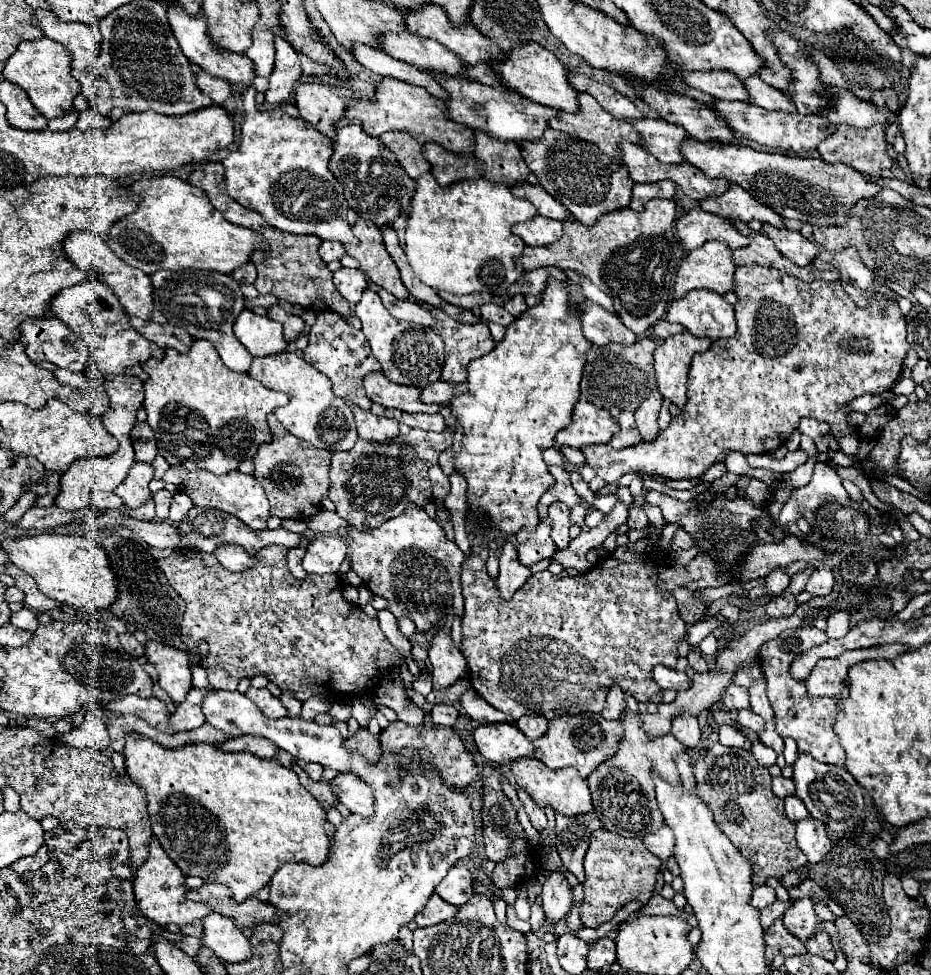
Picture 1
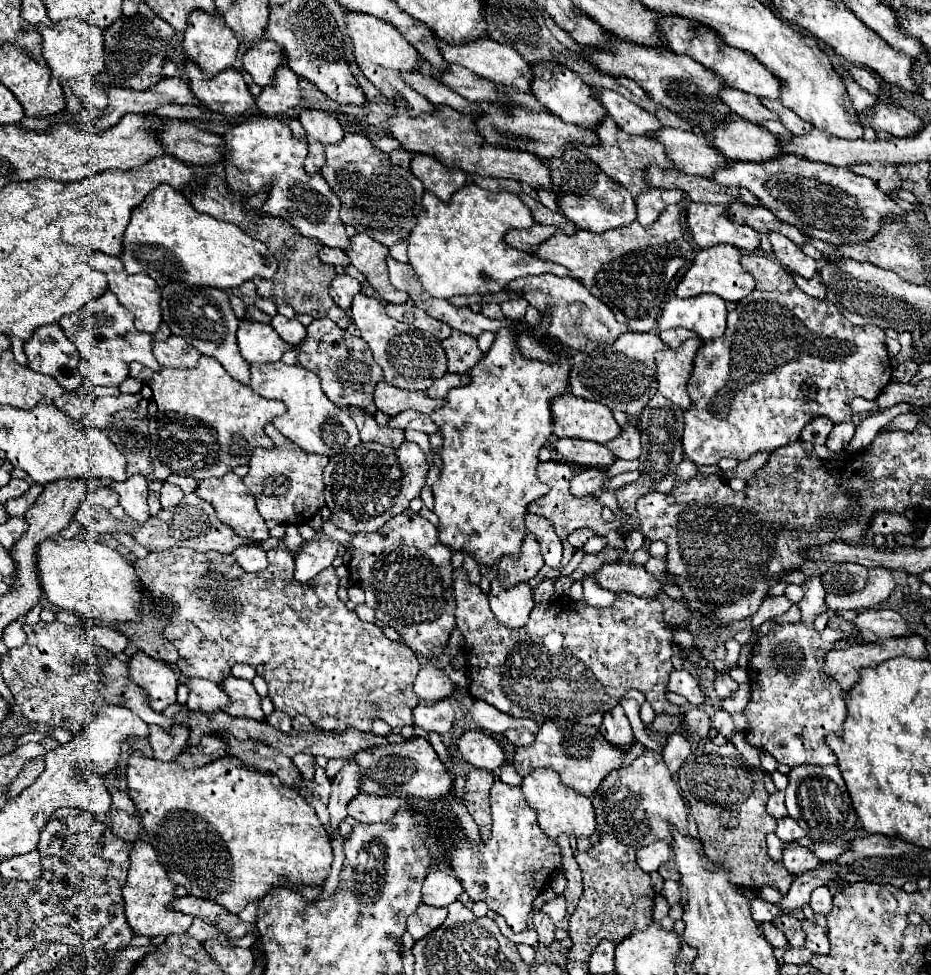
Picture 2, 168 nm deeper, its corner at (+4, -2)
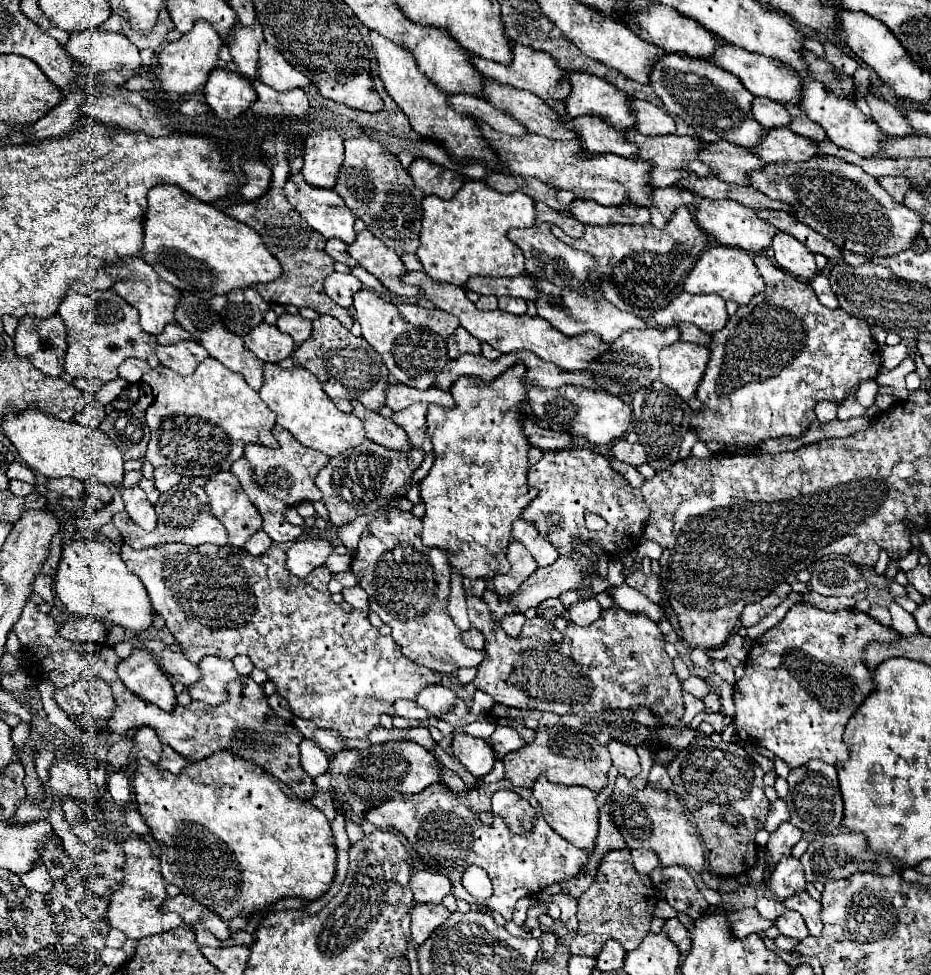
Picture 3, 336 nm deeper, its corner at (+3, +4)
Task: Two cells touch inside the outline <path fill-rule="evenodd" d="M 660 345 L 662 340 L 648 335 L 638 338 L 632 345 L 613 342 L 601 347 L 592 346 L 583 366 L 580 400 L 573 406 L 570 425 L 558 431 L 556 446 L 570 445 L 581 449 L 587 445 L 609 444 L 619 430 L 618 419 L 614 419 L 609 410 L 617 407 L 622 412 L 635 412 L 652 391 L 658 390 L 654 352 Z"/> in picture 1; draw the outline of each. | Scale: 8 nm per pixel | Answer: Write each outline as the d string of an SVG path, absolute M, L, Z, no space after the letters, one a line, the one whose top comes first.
M651 335L635 340L632 345L608 343L594 347L587 352L580 382L580 400L589 401L603 409L617 407L623 411L635 412L641 402L652 391L658 390L658 381L654 370L654 352L662 345L662 340Z
M579 400L573 406L571 422L568 427L558 431L556 446L570 445L577 449L587 445L609 444L619 430L617 418L608 409Z

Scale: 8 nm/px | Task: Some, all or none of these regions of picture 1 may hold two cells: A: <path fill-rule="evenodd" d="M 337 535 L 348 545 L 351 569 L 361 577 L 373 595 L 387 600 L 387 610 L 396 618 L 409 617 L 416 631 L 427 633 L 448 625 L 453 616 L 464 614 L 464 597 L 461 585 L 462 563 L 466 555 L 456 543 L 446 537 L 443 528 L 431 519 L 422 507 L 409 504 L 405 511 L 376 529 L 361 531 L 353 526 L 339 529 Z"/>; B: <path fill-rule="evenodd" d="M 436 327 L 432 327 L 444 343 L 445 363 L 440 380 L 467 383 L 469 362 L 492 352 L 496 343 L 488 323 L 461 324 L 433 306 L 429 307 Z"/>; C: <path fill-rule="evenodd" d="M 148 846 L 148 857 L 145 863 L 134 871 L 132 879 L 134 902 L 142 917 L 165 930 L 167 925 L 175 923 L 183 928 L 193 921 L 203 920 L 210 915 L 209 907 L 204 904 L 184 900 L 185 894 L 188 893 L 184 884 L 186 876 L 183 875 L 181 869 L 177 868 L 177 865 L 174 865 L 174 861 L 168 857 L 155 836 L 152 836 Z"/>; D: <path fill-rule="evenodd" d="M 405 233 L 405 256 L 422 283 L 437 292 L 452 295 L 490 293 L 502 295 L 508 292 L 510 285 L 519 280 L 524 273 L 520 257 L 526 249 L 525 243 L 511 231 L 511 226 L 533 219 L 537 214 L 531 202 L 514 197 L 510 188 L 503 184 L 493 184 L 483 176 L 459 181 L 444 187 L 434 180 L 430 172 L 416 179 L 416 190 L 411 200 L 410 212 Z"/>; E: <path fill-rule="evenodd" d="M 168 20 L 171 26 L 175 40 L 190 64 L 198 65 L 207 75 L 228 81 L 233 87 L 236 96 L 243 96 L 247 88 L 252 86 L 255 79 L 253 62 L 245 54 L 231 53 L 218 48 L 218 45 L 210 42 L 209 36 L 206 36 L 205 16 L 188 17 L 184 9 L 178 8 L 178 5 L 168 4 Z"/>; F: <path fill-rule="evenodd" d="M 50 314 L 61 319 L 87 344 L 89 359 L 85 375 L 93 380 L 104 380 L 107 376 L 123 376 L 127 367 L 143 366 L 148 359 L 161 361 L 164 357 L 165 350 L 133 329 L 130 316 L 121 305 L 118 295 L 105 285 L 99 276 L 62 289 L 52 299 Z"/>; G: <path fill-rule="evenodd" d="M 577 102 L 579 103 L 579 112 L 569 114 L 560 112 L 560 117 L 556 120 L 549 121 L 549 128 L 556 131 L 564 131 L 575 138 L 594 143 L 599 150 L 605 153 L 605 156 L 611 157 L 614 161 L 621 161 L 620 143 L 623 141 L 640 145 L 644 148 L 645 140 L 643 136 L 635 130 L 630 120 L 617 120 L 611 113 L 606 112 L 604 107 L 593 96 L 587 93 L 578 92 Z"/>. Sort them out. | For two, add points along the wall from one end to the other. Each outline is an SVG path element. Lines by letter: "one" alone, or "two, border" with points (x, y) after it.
A: one
B: one
C: one
D: one
E: one
F: one
G: one

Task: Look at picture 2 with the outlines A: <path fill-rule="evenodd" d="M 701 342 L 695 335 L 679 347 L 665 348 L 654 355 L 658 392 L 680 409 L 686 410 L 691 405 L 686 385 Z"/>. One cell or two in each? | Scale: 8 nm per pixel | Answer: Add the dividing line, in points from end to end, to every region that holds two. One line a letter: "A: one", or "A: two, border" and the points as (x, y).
A: one

